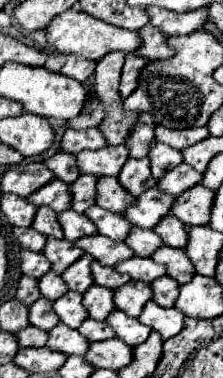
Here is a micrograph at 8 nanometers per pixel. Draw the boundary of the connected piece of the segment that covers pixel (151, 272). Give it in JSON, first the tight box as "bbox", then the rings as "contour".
{"bbox":[114,256,166,282],"contour":[[[132,256],[128,260],[122,260],[114,268],[120,274],[128,274],[132,280],[140,280],[140,282],[152,282],[154,278],[160,278],[162,274],[166,274],[164,266],[154,264],[152,258],[140,258],[140,256]]]}

